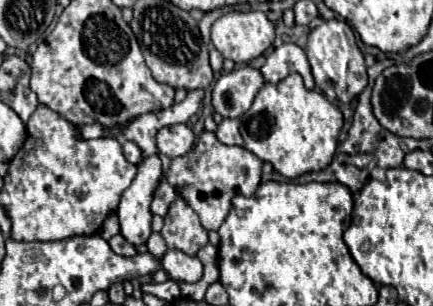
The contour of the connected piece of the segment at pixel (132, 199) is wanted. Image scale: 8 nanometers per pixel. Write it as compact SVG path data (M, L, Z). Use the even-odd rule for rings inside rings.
M157 154L143 158L137 164L137 176L121 196L121 204L117 208L117 216L121 222L121 234L131 240L131 244L139 246L151 234L151 200L153 194L163 180L163 166Z

